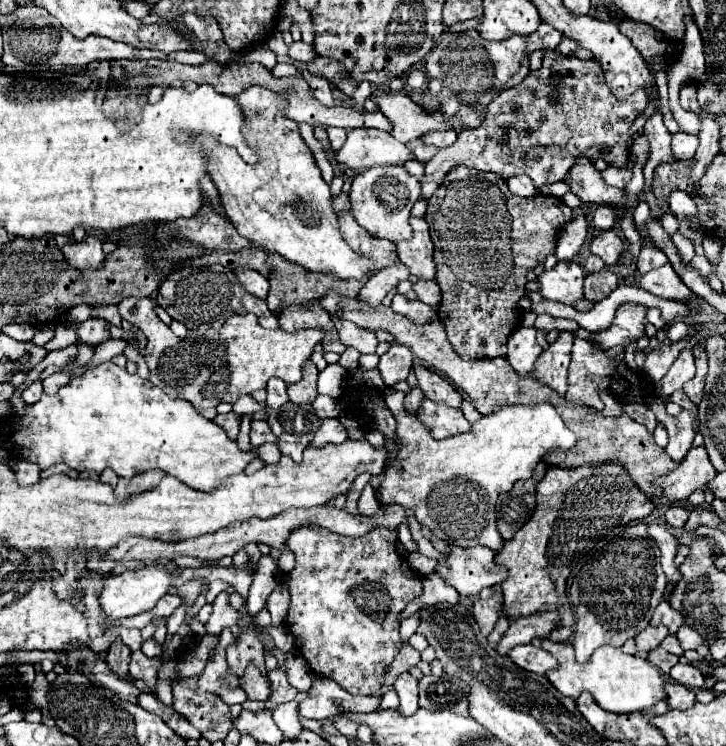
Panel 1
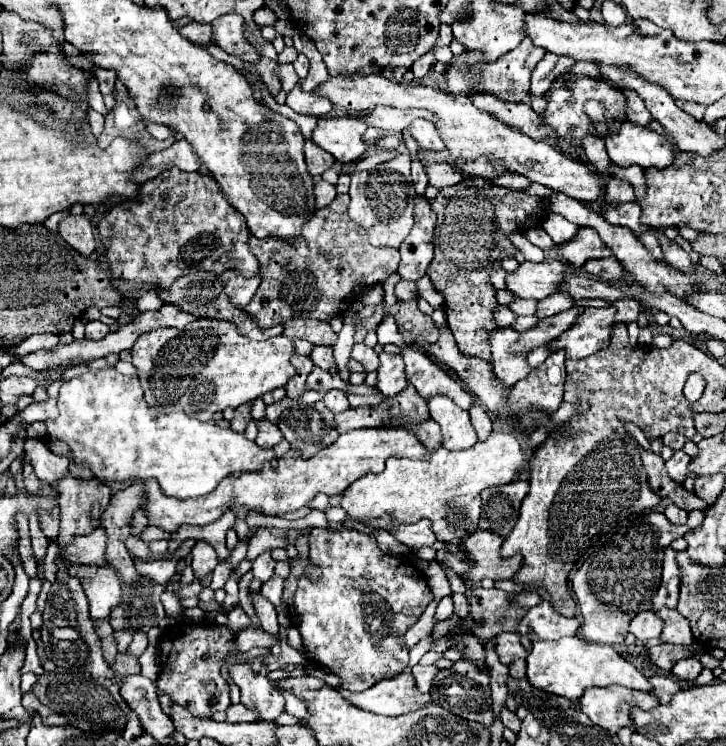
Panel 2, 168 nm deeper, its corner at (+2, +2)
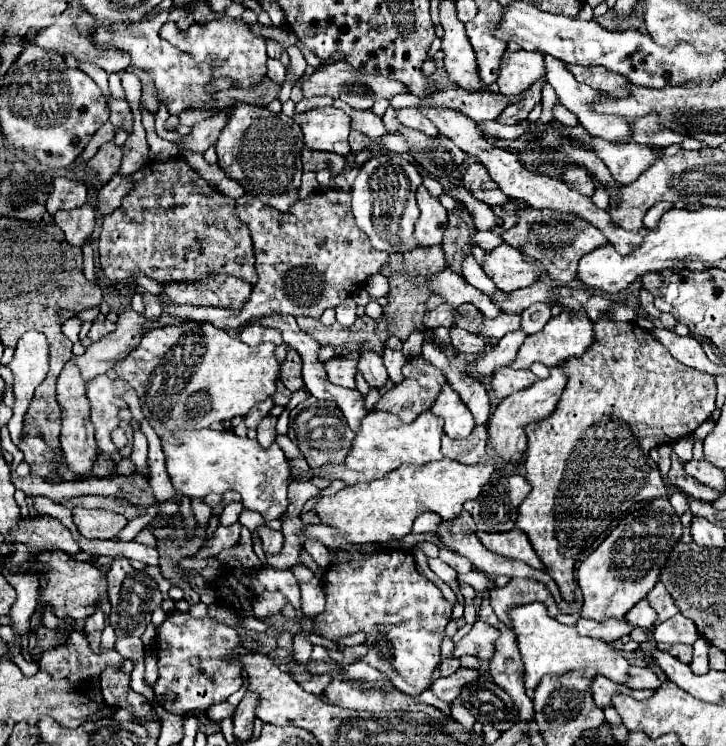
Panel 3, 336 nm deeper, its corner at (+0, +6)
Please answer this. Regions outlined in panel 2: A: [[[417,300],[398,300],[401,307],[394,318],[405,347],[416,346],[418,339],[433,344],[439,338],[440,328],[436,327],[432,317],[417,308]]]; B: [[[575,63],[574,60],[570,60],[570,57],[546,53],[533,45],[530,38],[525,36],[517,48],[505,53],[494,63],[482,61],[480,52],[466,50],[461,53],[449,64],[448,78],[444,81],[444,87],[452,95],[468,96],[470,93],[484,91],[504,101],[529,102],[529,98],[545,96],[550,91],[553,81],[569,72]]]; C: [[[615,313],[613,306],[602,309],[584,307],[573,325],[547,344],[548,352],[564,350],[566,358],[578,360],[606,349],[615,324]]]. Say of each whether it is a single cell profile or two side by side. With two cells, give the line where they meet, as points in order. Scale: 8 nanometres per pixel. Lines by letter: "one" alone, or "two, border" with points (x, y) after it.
A: one
B: two, border (546, 53), (536, 63), (531, 73), (528, 88), (529, 97)
C: one

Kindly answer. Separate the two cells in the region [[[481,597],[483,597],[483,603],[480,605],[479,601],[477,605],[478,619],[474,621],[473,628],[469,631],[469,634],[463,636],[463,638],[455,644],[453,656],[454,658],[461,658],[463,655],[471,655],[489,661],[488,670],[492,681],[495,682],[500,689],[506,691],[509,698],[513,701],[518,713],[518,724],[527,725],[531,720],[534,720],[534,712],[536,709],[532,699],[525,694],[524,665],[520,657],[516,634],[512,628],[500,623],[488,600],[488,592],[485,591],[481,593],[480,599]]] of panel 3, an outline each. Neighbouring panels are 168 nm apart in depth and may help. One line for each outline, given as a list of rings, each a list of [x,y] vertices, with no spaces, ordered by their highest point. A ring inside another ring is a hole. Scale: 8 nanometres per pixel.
[[[485,591],[481,593],[480,599],[483,597],[483,603],[480,605],[480,601],[477,605],[478,610],[478,619],[482,619],[486,621],[489,625],[495,627],[500,632],[499,640],[495,644],[495,653],[494,656],[489,661],[489,673],[492,678],[492,681],[496,683],[496,685],[503,689],[503,691],[507,692],[509,698],[514,703],[515,709],[517,709],[518,713],[518,724],[529,724],[531,720],[534,720],[534,712],[535,706],[533,705],[532,699],[527,697],[525,694],[524,687],[524,665],[523,660],[521,660],[518,643],[516,641],[516,634],[512,628],[503,625],[500,623],[497,615],[493,612],[493,608],[488,600],[488,592]]]
[[[482,619],[474,621],[473,628],[469,634],[463,636],[453,651],[454,658],[466,655],[490,661],[495,653],[495,644],[499,640],[500,632],[495,627]]]

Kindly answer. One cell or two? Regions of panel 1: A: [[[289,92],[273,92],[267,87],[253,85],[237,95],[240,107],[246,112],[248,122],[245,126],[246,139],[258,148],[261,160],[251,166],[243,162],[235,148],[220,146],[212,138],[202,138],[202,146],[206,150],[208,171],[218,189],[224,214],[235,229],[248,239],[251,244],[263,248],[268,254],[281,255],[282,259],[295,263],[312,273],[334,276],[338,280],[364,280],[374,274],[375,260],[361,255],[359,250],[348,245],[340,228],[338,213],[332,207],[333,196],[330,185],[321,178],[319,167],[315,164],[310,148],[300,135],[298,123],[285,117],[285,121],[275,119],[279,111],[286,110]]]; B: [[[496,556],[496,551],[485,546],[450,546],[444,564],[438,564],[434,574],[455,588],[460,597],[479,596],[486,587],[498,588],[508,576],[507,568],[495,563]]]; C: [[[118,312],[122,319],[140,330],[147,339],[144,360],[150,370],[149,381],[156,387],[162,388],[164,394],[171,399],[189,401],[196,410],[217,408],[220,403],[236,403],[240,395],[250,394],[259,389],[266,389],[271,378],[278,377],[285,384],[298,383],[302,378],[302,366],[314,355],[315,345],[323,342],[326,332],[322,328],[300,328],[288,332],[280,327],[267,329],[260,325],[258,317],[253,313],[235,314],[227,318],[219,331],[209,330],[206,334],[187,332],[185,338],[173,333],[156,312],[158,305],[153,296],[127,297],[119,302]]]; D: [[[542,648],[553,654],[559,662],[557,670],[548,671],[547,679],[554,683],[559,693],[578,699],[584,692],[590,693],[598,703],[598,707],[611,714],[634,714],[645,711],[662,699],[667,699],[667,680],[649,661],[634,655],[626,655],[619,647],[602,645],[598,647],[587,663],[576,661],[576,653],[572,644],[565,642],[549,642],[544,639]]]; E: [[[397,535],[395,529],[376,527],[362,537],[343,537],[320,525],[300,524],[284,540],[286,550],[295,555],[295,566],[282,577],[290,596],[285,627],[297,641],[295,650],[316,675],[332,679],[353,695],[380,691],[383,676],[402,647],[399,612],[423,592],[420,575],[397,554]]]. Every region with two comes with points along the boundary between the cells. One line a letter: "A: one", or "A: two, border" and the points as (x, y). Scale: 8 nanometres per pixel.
A: one
B: one
C: one
D: one
E: one

